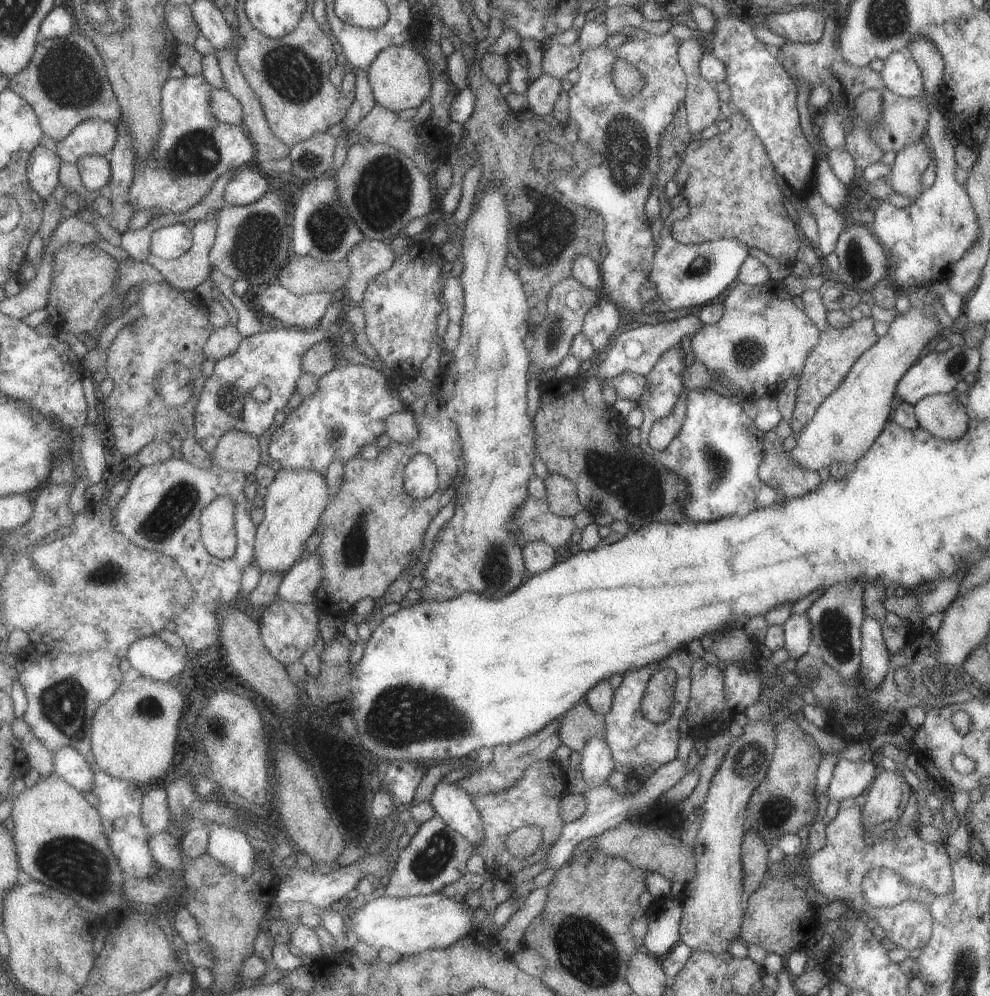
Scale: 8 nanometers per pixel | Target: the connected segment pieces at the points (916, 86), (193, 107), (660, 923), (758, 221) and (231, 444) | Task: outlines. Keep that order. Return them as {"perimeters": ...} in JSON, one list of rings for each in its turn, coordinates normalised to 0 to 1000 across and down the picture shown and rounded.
{"perimeters":[[[[914,50],[896,54],[888,76],[892,86],[907,97],[926,97],[933,91],[928,68]]],[[[186,75],[181,79],[172,79],[164,90],[164,127],[159,149],[148,161],[137,163],[135,185],[132,187],[132,205],[138,211],[161,211],[154,219],[165,215],[185,215],[215,191],[215,185],[233,171],[244,171],[249,163],[260,156],[261,149],[247,128],[224,123],[213,110],[213,90],[215,86],[207,76]]],[[[686,901],[662,903],[652,916],[654,936],[645,943],[647,953],[662,962],[670,960],[687,947],[689,909]]],[[[740,111],[734,121],[738,124],[734,133],[725,133],[718,140],[697,138],[692,144],[690,159],[684,167],[680,181],[686,189],[685,195],[688,195],[689,203],[694,205],[695,215],[680,223],[679,239],[690,246],[704,246],[729,238],[742,239],[756,249],[764,249],[765,253],[773,254],[787,265],[799,269],[804,263],[805,249],[809,243],[803,225],[797,221],[791,209],[793,199],[789,189],[785,187],[782,168],[761,129],[745,111]]],[[[233,432],[225,438],[221,449],[213,455],[217,469],[229,473],[244,473],[255,477],[264,468],[264,446],[256,436]]]]}

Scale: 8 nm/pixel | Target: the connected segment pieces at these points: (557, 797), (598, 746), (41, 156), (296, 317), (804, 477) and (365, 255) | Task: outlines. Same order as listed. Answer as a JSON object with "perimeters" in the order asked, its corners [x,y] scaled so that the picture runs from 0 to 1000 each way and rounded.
{"perimeters":[[[[560,761],[555,764],[540,765],[531,774],[528,783],[524,783],[516,793],[477,799],[481,811],[484,811],[484,815],[487,816],[488,825],[490,825],[490,836],[492,837],[488,847],[482,849],[479,853],[481,857],[490,861],[492,876],[500,884],[505,883],[510,887],[515,887],[530,869],[538,869],[544,863],[551,864],[553,862],[553,855],[547,855],[545,851],[535,860],[524,863],[524,861],[520,861],[514,855],[510,845],[512,845],[512,839],[523,831],[541,828],[547,835],[551,835],[551,849],[557,852],[559,847],[567,840],[567,833],[572,829],[571,823],[569,823],[566,817],[566,808],[573,797],[572,773]]],[[[597,739],[585,758],[584,773],[587,774],[592,791],[613,787],[613,779],[619,775],[619,763],[610,741]]],[[[41,146],[31,154],[28,179],[32,189],[43,200],[48,200],[62,186],[61,171],[64,163],[58,154]]],[[[280,282],[262,291],[260,303],[268,315],[278,319],[282,326],[311,330],[323,328],[330,309],[342,297],[336,293],[298,296]]],[[[781,432],[772,436],[771,460],[766,469],[765,480],[770,486],[796,500],[807,500],[823,494],[823,490],[829,486],[827,476],[807,470],[807,466],[799,464],[795,454],[789,450],[789,445],[790,442]]],[[[369,239],[364,247],[357,249],[353,255],[355,279],[353,279],[353,287],[347,292],[348,300],[365,305],[373,283],[383,275],[395,271],[401,258],[393,245]]]]}

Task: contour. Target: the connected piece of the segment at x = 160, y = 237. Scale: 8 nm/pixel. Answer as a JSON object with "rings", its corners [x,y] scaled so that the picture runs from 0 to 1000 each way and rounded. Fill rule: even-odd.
{"rings":[[[192,223],[159,231],[154,238],[154,256],[166,261],[180,261],[196,248],[196,234]]]}

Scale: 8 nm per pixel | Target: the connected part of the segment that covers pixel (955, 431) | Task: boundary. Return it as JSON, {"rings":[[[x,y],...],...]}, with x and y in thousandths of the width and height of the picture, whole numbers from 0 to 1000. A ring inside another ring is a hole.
{"rings":[[[960,395],[934,398],[922,411],[928,429],[946,442],[969,442],[979,430],[975,408]]]}

